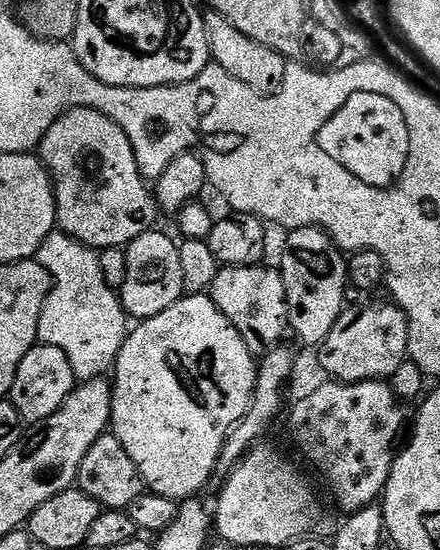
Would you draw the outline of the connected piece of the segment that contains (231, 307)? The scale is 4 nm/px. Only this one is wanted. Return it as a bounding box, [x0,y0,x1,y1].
[209,267,289,356]

